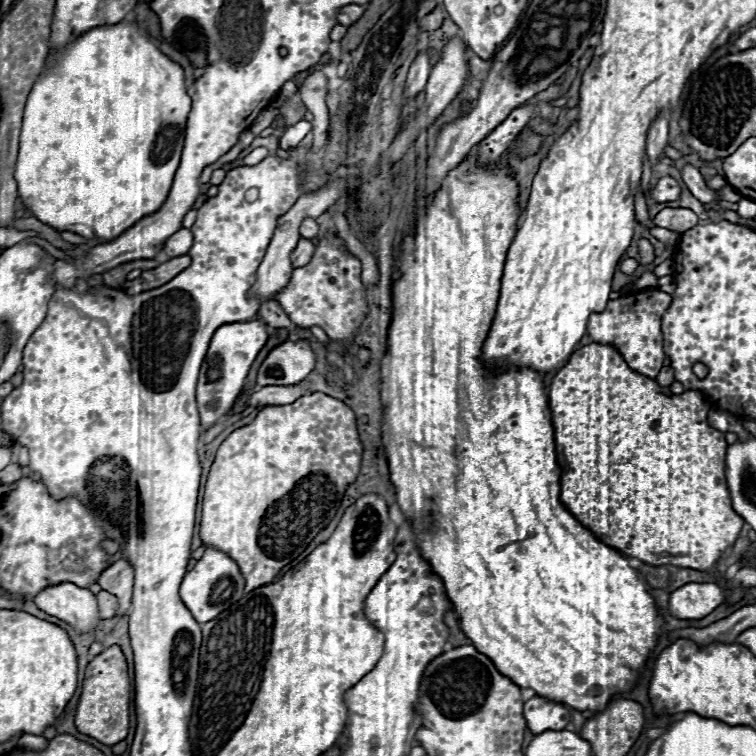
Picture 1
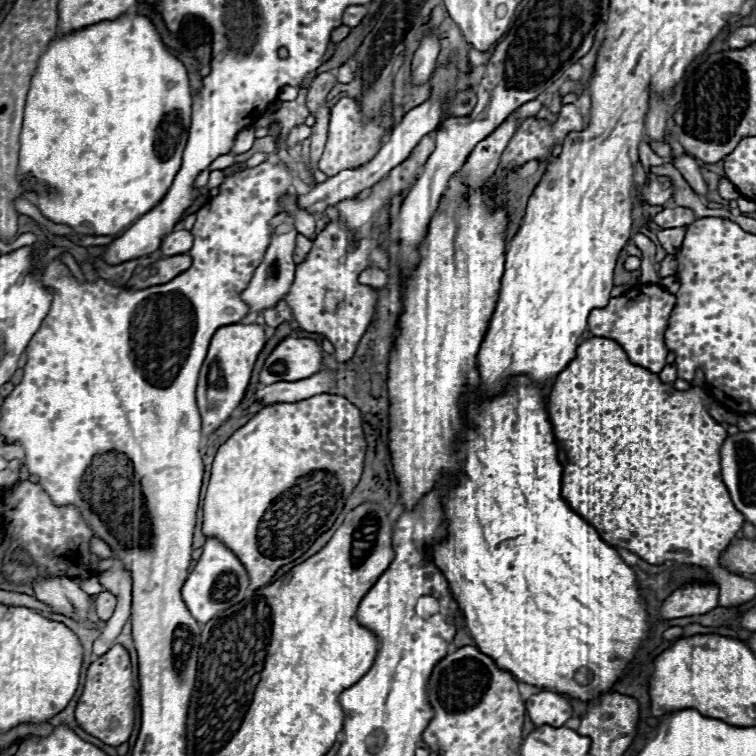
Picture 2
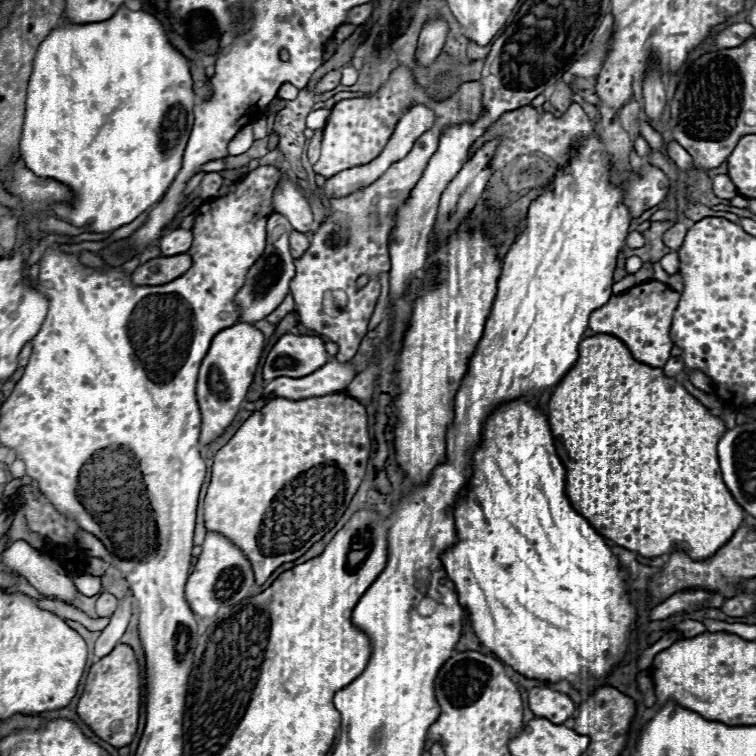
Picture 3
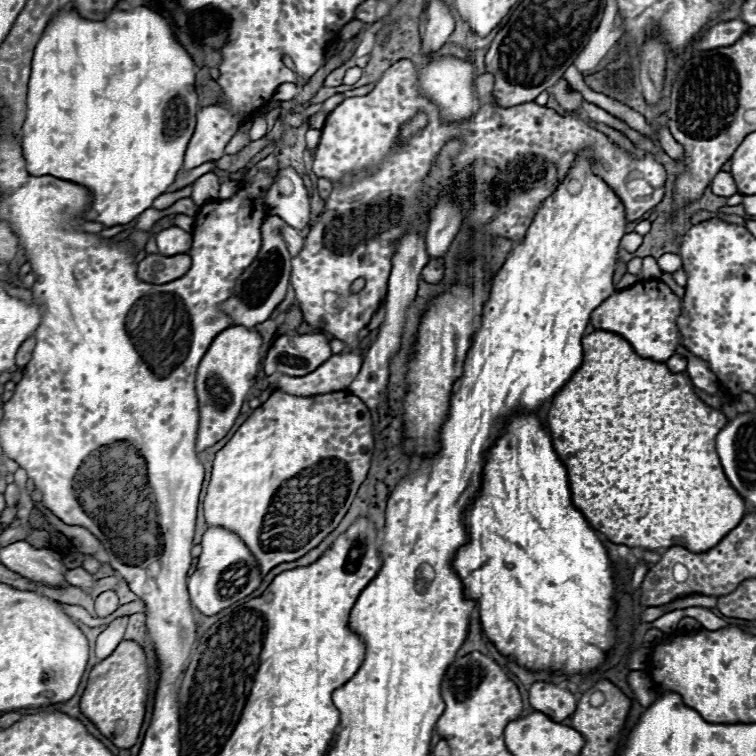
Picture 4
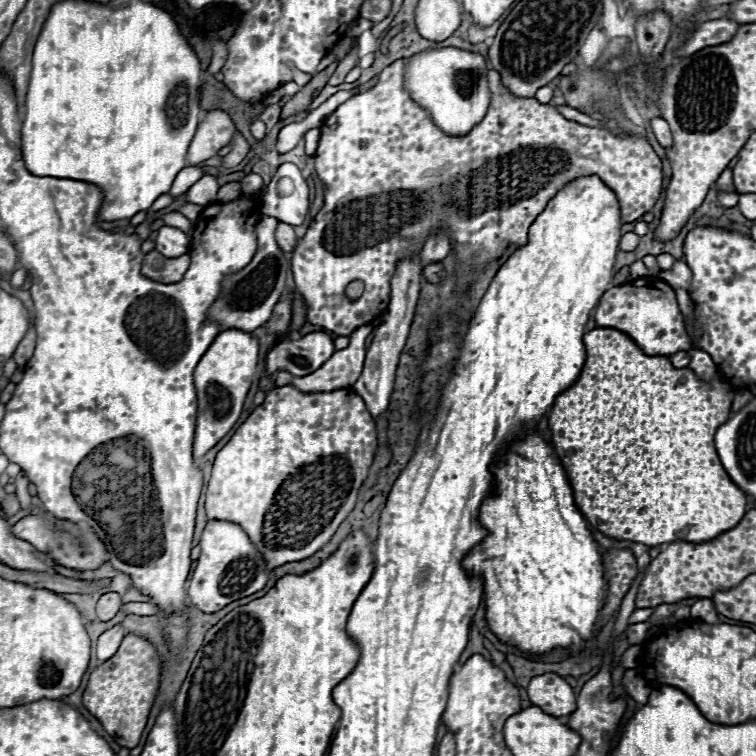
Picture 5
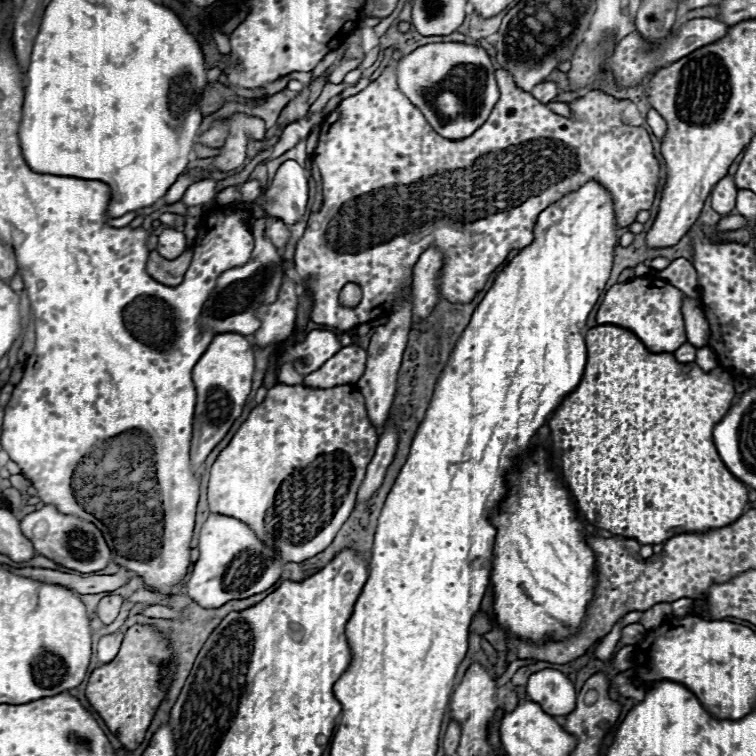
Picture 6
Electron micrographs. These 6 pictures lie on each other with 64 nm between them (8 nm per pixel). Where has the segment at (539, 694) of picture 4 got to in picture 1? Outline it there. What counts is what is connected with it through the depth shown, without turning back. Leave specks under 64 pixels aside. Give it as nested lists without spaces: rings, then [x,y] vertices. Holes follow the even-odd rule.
[[[534,696],[524,704],[524,718],[532,734],[546,730],[564,730],[570,722],[570,710],[562,704]]]

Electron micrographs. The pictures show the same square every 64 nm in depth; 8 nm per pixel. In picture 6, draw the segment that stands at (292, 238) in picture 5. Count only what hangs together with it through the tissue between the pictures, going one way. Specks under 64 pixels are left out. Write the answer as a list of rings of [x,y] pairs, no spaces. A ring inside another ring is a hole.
[[[272,218],[272,224],[268,226],[266,236],[272,240],[272,244],[276,248],[284,248],[288,244],[288,240],[290,240],[290,228],[282,220]]]

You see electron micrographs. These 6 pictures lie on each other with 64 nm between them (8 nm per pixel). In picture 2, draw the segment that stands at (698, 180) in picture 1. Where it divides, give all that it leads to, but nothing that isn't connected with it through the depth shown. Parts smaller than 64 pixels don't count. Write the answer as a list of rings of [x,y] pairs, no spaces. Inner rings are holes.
[[[680,154],[674,158],[674,166],[682,172],[684,180],[690,184],[690,188],[698,194],[698,196],[706,196],[708,194],[708,188],[706,188],[706,182],[702,180],[702,176],[698,174],[698,164],[694,162],[694,158],[686,156],[686,154]]]

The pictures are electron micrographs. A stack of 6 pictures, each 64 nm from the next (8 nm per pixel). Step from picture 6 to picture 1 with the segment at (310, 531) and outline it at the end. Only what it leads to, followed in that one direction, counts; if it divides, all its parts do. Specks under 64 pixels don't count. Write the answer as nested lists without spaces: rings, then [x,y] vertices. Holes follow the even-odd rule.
[[[314,392],[292,404],[264,406],[254,422],[234,430],[216,452],[202,500],[202,544],[228,554],[238,564],[246,580],[246,592],[274,582],[278,572],[300,556],[312,538],[330,524],[348,484],[360,472],[360,460],[362,444],[356,430],[356,416],[344,402]]]

